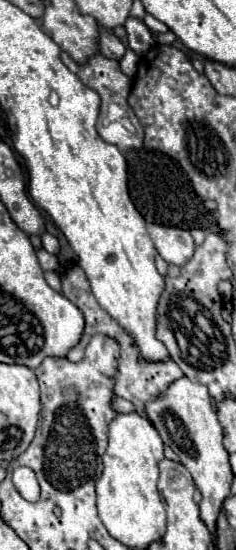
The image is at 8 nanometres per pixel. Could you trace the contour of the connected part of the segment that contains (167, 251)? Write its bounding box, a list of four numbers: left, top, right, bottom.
[149,224,195,266]

